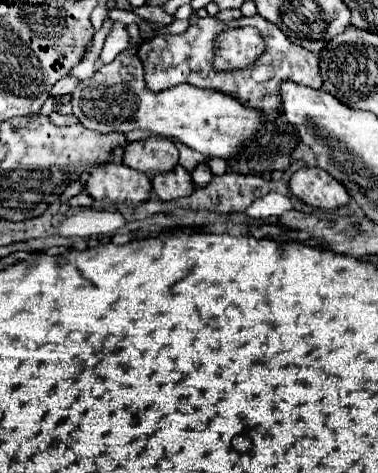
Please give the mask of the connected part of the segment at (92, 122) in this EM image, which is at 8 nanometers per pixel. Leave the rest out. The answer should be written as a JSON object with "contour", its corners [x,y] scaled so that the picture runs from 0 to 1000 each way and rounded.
{"contour":[[[336,101],[320,114],[310,114],[310,123],[294,135],[267,140],[241,165],[214,169],[198,182],[198,190],[188,195],[188,224],[193,224],[193,241],[209,249],[209,258],[246,279],[294,283],[294,279],[347,279],[357,271],[378,271],[378,275],[399,275],[405,283],[421,283],[421,288],[463,288],[500,313],[532,321],[542,334],[579,330],[579,334],[601,338],[601,334],[638,330],[648,309],[669,296],[669,283],[690,266],[690,237],[680,237],[669,228],[659,233],[659,224],[638,220],[627,207],[595,203],[574,190],[516,186],[505,178],[468,178],[431,195],[399,195],[384,182],[378,135],[352,101]]]}

